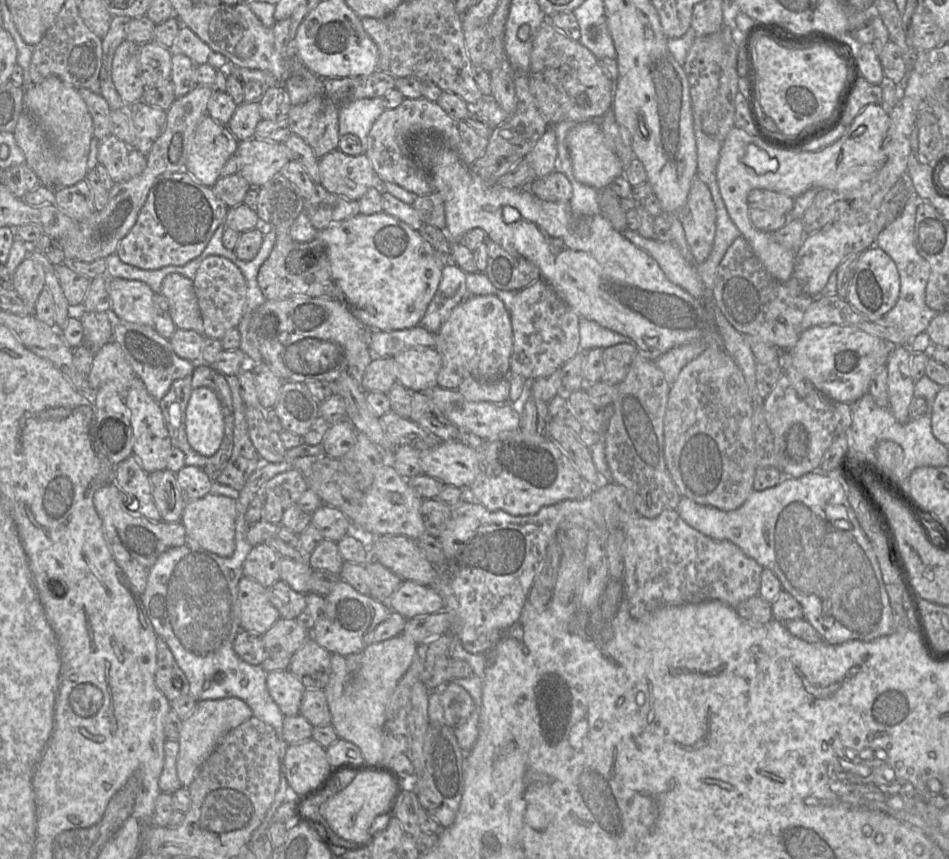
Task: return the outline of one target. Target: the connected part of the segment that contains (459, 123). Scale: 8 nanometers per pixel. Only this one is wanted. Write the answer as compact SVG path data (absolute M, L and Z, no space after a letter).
M420 97L405 98L396 108L386 109L374 122L366 141L364 154L382 182L395 183L416 195L433 192L429 177L419 168L415 158L441 156L446 146L471 166L482 156L488 145L488 138L480 136L463 120L449 116L436 101Z

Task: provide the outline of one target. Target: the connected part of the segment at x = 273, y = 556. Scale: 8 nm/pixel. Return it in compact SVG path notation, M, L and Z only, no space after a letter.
M267 544L253 546L243 563L243 575L268 588L280 580L280 558Z

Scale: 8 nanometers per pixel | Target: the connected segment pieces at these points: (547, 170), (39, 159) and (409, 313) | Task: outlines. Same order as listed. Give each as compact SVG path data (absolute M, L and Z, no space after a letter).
M550 125L535 146L526 156L534 169L535 178L545 177L555 172L557 160L557 136L554 126Z
M50 76L25 88L24 109L12 133L25 156L25 163L38 176L41 185L51 189L69 187L85 180L90 171L87 162L94 128L92 116L78 89L56 76Z
M379 212L369 215L358 214L344 222L331 225L321 231L318 231L317 238L323 241L327 247L331 277L335 287L338 290L338 300L368 329L371 331L390 331L407 329L419 325L430 302L437 292L442 277L442 269L445 264L436 258L432 247L422 238L418 230L414 230L409 225L394 216L391 216L385 212Z

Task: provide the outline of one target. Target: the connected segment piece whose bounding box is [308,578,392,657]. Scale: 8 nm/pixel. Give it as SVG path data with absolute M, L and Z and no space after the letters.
M342 579L334 584L325 596L325 608L314 626L308 630L309 639L330 654L343 657L356 652L362 652L366 646L364 638L371 633L392 612L387 603L379 602L369 595L358 593L352 586Z

